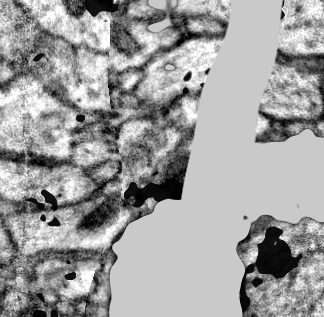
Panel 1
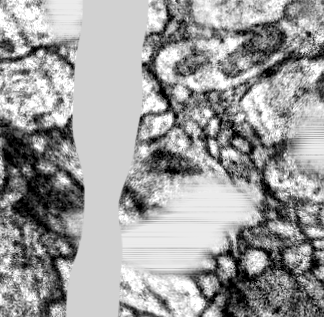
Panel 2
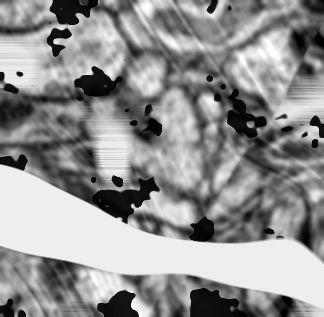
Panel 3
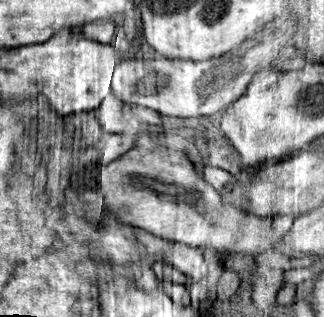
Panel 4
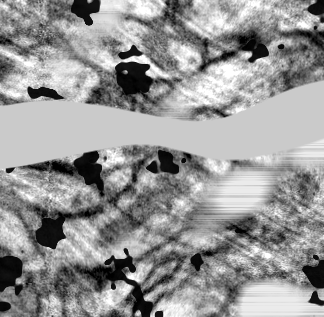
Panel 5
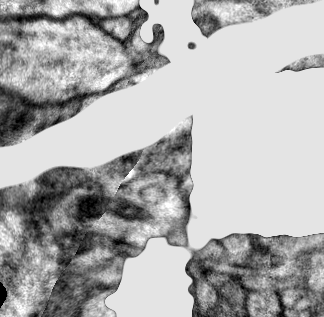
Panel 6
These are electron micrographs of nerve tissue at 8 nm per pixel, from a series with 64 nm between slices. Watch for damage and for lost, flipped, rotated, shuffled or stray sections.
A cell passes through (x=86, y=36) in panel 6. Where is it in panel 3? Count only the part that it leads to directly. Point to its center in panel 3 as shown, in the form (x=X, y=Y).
(x=76, y=48)

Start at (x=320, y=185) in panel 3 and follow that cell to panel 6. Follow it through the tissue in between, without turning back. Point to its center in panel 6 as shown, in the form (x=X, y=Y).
(x=288, y=296)

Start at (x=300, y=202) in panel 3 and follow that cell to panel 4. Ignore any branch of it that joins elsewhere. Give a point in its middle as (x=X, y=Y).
(x=263, y=293)

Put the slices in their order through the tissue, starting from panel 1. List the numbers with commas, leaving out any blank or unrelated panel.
1, 5, 4, 2, 6, 3

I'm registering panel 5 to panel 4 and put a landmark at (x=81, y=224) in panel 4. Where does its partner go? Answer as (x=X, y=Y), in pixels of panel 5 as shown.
(x=245, y=251)

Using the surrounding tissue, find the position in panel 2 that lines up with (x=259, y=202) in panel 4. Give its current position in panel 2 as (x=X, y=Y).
(x=277, y=187)

